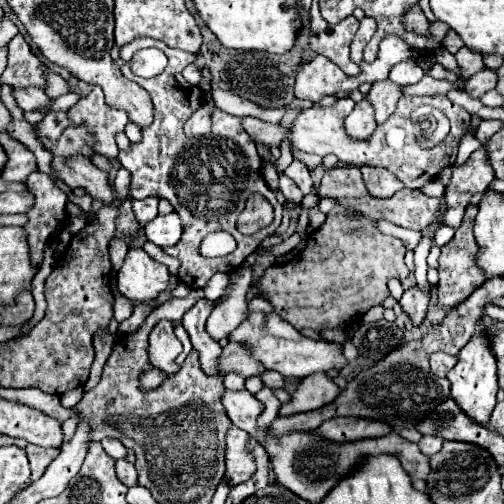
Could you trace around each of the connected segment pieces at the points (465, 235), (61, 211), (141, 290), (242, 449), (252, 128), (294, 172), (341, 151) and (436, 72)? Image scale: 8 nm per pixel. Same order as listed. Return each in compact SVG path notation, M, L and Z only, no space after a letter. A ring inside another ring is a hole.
M470 204L470 206L466 208L462 226L456 230L454 238L452 238L446 246L442 246L440 260L438 260L438 262L440 262L440 268L438 268L438 274L440 274L440 282L438 282L438 304L444 306L444 308L454 308L454 306L458 306L458 304L464 302L476 288L480 288L480 284L484 284L484 274L482 274L480 268L476 266L478 244L476 244L474 234L472 234L476 214L478 214L478 206Z
M34 172L28 178L28 188L34 194L34 208L28 212L28 244L32 250L32 264L42 266L44 244L64 226L66 222L66 192L56 186L50 176Z
M130 248L118 272L118 290L134 304L156 300L170 284L168 268L152 260L144 250Z
M230 426L226 434L226 472L224 480L230 486L242 484L256 474L256 460L252 448L248 448L248 432Z
M244 118L242 124L254 142L260 142L266 146L280 146L286 136L286 130L280 124L268 124L258 118Z
M294 160L294 162L284 170L284 174L286 174L290 180L294 180L296 186L298 186L304 194L310 194L310 192L312 192L312 186L314 186L314 184L312 184L312 178L310 178L310 172L308 172L306 164Z
M404 96L396 108L396 112L382 124L378 124L378 128L368 140L352 140L352 136L348 136L344 132L344 118L352 112L354 102L350 98L342 98L336 100L332 106L322 108L322 106L312 106L308 110L304 110L296 122L292 124L292 148L298 148L302 152L310 152L310 154L318 154L320 158L328 156L328 154L336 154L340 158L340 162L344 164L354 164L354 166L378 166L378 168L386 168L390 170L396 178L400 178L400 182L408 188L408 190L422 190L430 180L434 180L444 168L454 166L456 164L456 154L458 154L458 142L462 138L462 134L466 132L468 126L468 112L462 106L452 104L446 96ZM420 104L434 104L440 106L444 110L444 114L450 118L452 122L452 132L446 136L446 140L442 144L438 144L432 150L422 150L416 144L416 126L410 122L410 114L416 106Z
M434 64L434 68L430 70L430 76L432 78L438 78L438 80L450 80L450 82L456 82L458 80L458 76L454 72L446 70L442 64Z

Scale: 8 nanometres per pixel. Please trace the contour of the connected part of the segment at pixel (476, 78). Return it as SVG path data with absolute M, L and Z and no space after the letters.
M484 68L482 72L474 74L472 80L466 82L466 84L468 84L468 86L466 86L466 92L468 92L472 98L480 98L484 92L492 90L492 88L496 86L496 82L498 82L498 74L496 74L494 70Z

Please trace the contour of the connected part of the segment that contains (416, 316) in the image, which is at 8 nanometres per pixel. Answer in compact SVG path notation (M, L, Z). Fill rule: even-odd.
M410 288L404 292L400 306L402 310L408 314L408 318L412 320L414 326L420 326L426 318L426 310L428 310L428 296L420 290L420 288Z

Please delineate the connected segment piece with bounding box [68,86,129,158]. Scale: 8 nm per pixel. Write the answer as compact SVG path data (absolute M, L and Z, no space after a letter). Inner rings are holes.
M94 86L94 90L86 98L74 104L68 110L68 116L74 124L82 124L92 132L92 136L96 138L96 152L106 158L118 156L114 136L124 130L129 119L124 111L106 105L100 86Z

